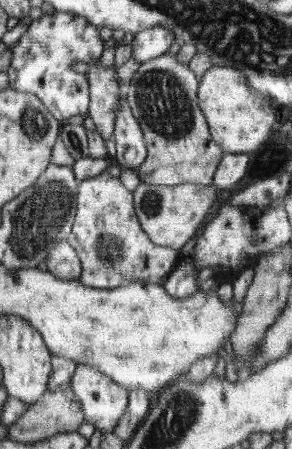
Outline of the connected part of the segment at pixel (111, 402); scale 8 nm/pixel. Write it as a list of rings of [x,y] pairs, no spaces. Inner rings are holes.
[[[77,365],[69,390],[81,400],[84,422],[91,422],[103,433],[113,433],[117,420],[127,410],[130,392],[125,387],[93,366]]]

